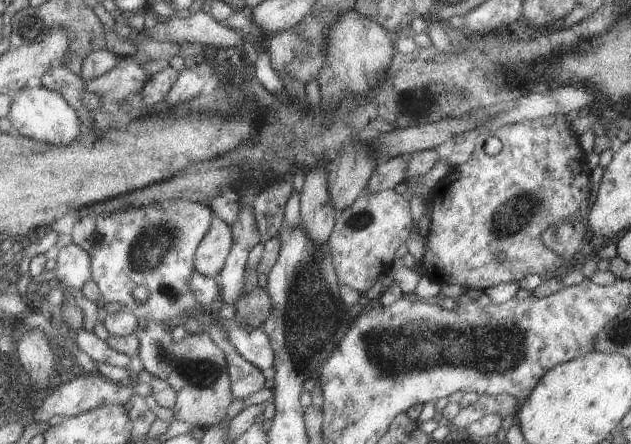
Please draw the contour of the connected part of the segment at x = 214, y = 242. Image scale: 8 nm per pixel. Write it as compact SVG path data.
M216 217L214 225L210 227L210 233L206 235L206 239L198 249L196 273L202 273L206 277L218 277L224 271L232 251L234 251L234 229L230 223Z

